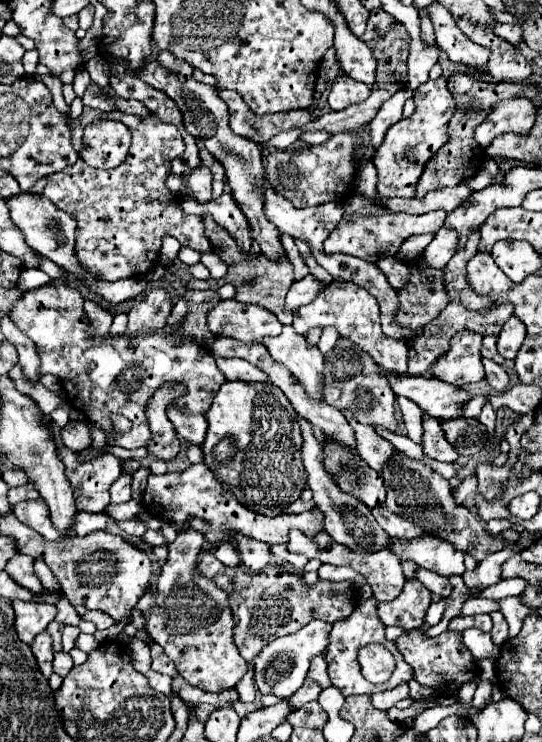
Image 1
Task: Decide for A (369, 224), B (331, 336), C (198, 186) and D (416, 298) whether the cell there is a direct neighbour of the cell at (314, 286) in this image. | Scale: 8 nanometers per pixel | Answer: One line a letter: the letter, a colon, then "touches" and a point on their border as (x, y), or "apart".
A: apart
B: apart
C: apart
D: apart

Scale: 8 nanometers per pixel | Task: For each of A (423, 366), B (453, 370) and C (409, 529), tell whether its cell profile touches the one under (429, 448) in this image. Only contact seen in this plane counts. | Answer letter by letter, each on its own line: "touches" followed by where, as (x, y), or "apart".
A: apart
B: apart
C: apart

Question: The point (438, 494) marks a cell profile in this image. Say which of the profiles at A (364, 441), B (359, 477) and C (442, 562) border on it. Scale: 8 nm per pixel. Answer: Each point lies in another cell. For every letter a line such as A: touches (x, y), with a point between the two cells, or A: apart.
A: touches (387, 461)
B: touches (384, 486)
C: touches (446, 540)

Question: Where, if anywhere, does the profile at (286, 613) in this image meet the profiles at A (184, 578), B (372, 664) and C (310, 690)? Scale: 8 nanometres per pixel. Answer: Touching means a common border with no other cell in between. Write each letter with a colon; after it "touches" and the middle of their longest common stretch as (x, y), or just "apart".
A: touches (213, 581)
B: apart
C: apart

